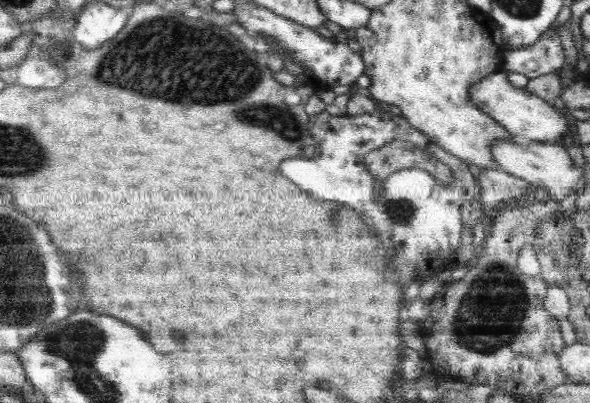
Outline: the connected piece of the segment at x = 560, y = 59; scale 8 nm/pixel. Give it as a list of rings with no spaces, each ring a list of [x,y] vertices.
[[[552,26],[533,45],[524,48],[508,49],[503,52],[504,72],[519,73],[533,79],[539,75],[557,72],[564,67],[564,54],[559,32]]]

